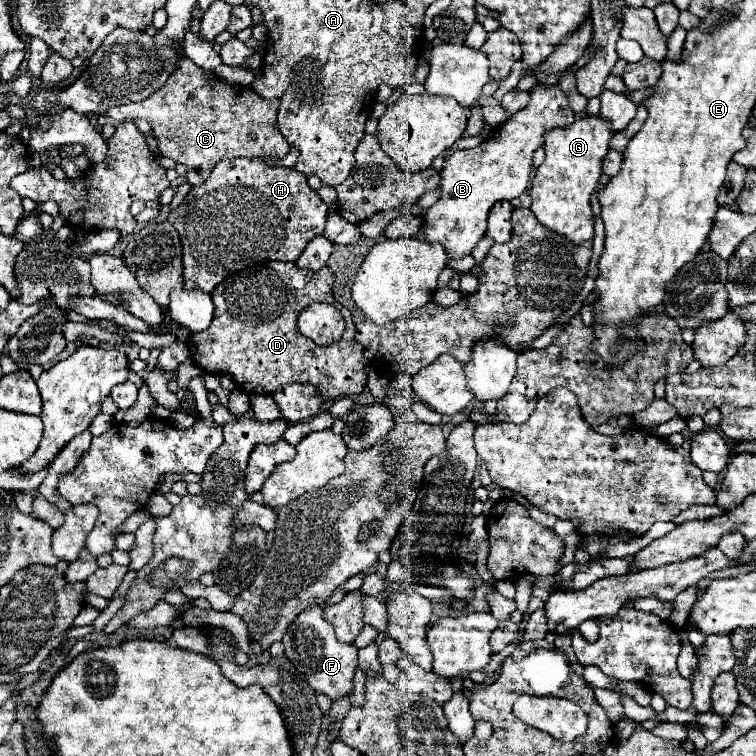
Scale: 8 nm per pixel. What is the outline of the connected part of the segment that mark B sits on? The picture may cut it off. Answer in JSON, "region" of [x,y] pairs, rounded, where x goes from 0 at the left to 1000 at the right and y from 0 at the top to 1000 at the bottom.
{"region":[[[710,111],[700,124],[702,124],[700,140],[681,148],[663,167],[663,172],[649,175],[631,196],[599,201],[599,206],[591,209],[589,217],[586,217],[586,225],[583,225],[583,262],[560,286],[560,302],[562,302],[562,317],[586,323],[594,341],[612,341],[612,339],[623,336],[626,325],[642,312],[644,283],[657,265],[679,265],[679,262],[687,262],[697,251],[702,222],[705,222],[705,201],[713,193],[718,193],[718,177],[729,169],[753,167],[761,159],[761,151],[755,148],[755,143],[750,138],[750,130],[747,130],[745,119],[739,116],[739,111],[734,111],[734,114]]]}

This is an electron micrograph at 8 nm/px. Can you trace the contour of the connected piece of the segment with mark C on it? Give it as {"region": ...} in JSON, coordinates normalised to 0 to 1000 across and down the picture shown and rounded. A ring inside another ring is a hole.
{"region":[[[242,77],[231,101],[213,119],[187,135],[144,143],[139,153],[155,161],[192,156],[210,188],[210,201],[242,217],[247,222],[245,241],[261,246],[298,209],[374,209],[382,201],[382,190],[364,169],[366,143],[369,132],[345,130],[329,114],[303,111],[282,95],[266,93],[250,77]]]}

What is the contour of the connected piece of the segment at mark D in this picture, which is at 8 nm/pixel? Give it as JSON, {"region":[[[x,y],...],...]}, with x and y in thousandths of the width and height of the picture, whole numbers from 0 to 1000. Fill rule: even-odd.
{"region":[[[356,347],[356,349],[345,352],[345,354],[324,357],[324,360],[316,360],[316,362],[303,365],[303,368],[295,370],[295,373],[282,384],[282,389],[279,389],[279,392],[282,392],[282,402],[284,402],[284,418],[282,418],[279,431],[276,431],[271,439],[253,442],[253,447],[250,447],[250,452],[247,452],[250,466],[253,466],[253,476],[255,476],[266,489],[271,489],[271,492],[279,492],[279,495],[303,495],[303,497],[311,503],[313,513],[321,516],[321,519],[327,519],[327,521],[361,521],[361,519],[366,519],[369,513],[374,513],[377,508],[398,505],[398,508],[414,508],[414,511],[419,511],[422,519],[425,519],[425,524],[427,524],[427,529],[446,529],[446,526],[451,526],[451,524],[470,526],[472,521],[478,521],[478,516],[480,516],[483,508],[485,508],[485,495],[488,495],[488,489],[491,489],[491,481],[480,474],[480,458],[470,450],[470,429],[467,429],[467,423],[464,423],[464,413],[462,413],[456,405],[451,405],[451,402],[440,394],[440,389],[438,389],[440,370],[443,370],[443,365],[438,362],[435,354],[425,354],[422,360],[411,362],[411,360],[401,360],[401,357],[393,354],[393,349],[388,349],[388,347]],[[411,399],[433,399],[433,402],[440,402],[440,405],[454,415],[456,429],[459,429],[459,439],[456,439],[456,444],[448,450],[448,455],[419,458],[414,450],[409,450],[406,444],[401,444],[401,442],[396,439],[396,434],[393,434],[393,418],[396,418]]]}

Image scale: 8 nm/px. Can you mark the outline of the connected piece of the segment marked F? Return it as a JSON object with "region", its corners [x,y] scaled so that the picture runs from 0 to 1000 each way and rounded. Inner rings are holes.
{"region":[[[411,802],[403,810],[398,810],[372,849],[377,854],[377,868],[403,894],[406,905],[417,915],[430,918],[438,926],[464,921],[467,897],[470,897],[470,886],[472,886],[472,854],[470,852],[454,852],[443,844],[443,833],[427,817],[425,802]]]}

